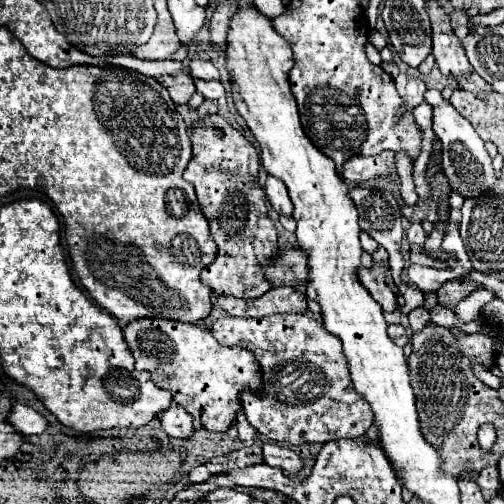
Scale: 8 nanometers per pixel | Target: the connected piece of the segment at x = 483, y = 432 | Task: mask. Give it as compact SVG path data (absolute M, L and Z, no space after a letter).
M491 424L482 425L477 433L479 444L485 448L485 452L491 452L496 440L496 431Z

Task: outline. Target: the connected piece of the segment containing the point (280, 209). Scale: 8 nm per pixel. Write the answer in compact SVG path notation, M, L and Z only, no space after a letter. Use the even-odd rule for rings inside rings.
M269 176L265 182L265 194L267 194L267 200L271 202L273 210L279 216L291 216L293 214L293 204L291 204L291 200L287 196L287 188L281 180Z

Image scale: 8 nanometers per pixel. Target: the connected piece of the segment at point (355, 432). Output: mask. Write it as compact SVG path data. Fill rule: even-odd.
M275 314L263 318L233 318L225 316L213 322L211 328L215 340L223 346L241 346L255 354L261 368L261 390L259 392L241 392L241 406L247 416L247 422L265 438L273 442L331 442L339 438L359 438L373 424L373 412L351 388L351 378L347 370L347 360L343 356L337 336L331 336L321 322L305 314Z

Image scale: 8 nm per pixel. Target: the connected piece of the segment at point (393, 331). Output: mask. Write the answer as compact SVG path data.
M391 324L389 326L389 338L397 344L397 346L405 346L409 342L407 334L405 334L405 328L401 324Z

